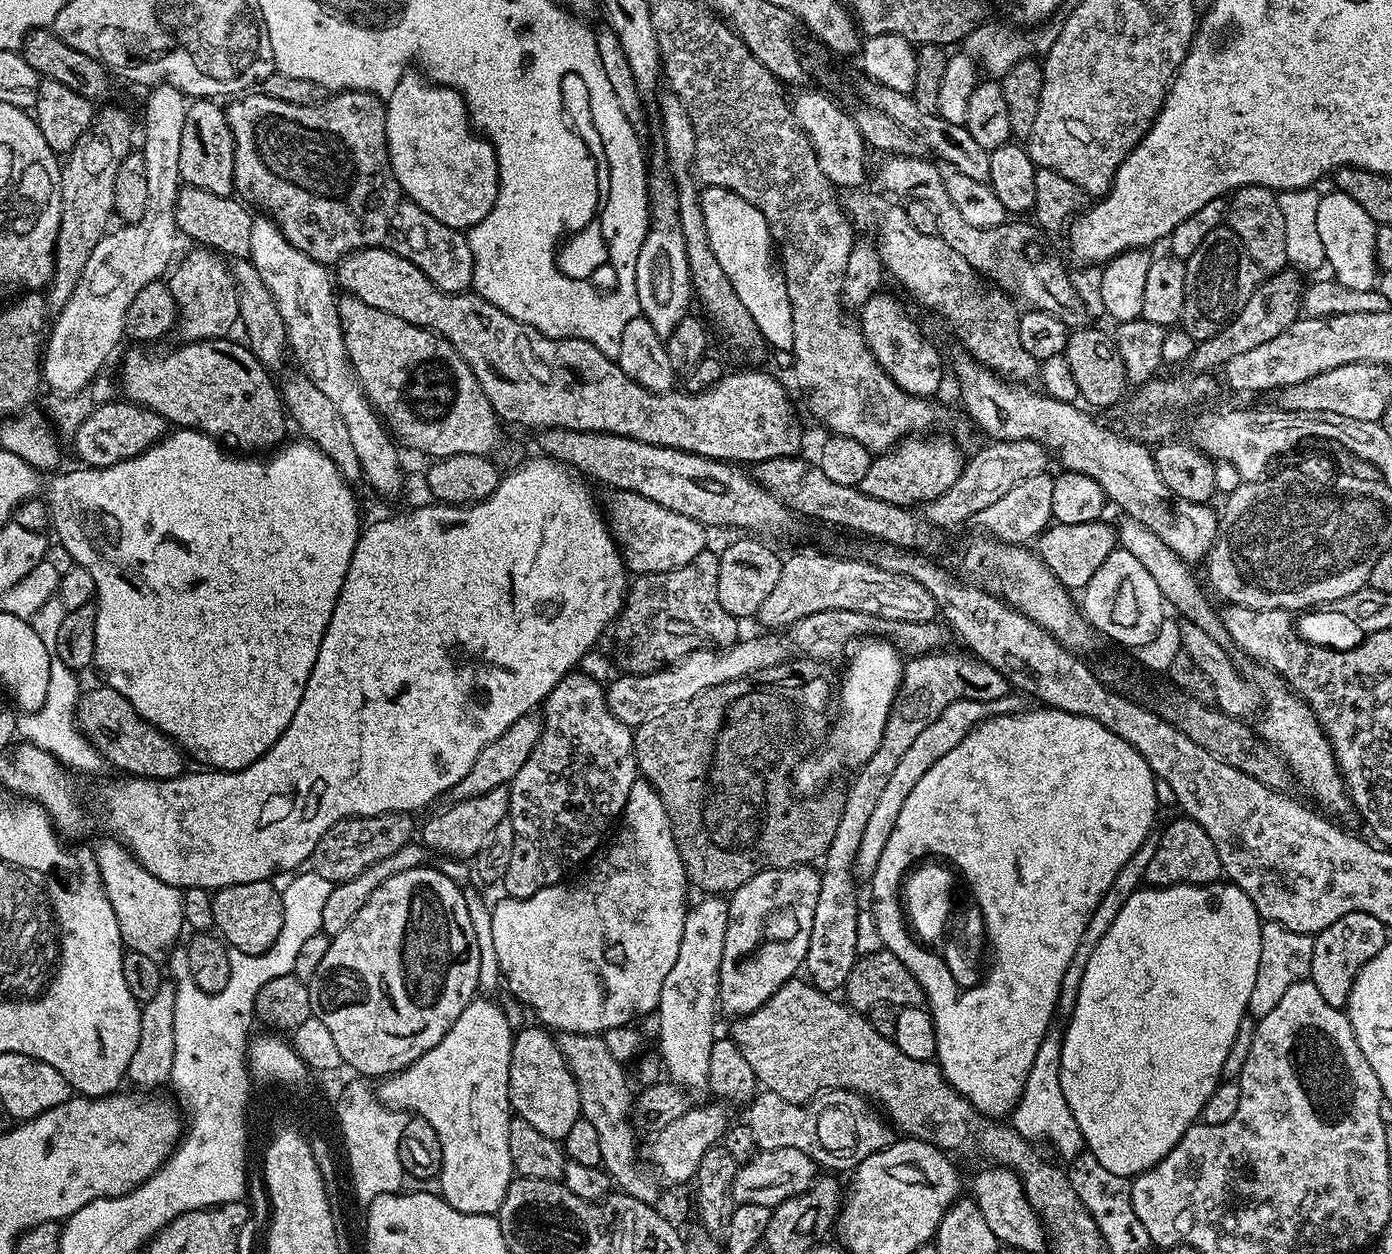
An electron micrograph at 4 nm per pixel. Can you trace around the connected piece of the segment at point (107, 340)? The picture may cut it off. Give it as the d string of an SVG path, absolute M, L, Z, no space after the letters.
M156 86L151 89L152 92L148 96L148 101L144 104L144 145L142 145L142 151L144 154L144 161L146 162L146 183L147 183L147 201L146 201L146 213L143 217L133 225L121 225L120 229L113 229L108 233L105 233L98 244L94 246L94 251L90 254L89 261L86 262L85 269L82 270L82 275L78 280L78 285L75 287L74 293L71 294L70 301L67 302L66 306L59 309L56 322L52 328L50 328L47 340L45 341L45 347L41 357L41 375L43 383L52 390L52 394L57 397L68 397L75 396L83 393L84 389L101 370L106 360L111 356L120 340L123 341L126 310L130 308L130 304L134 302L134 297L138 295L139 291L146 285L150 285L159 281L171 267L173 263L173 256L178 246L178 238L180 239L180 231L177 226L176 220L176 204L178 194L182 187L182 181L180 179L180 171L178 170L178 154L180 153L180 147L182 146L182 126L186 122L186 110L189 106L189 101L186 99L184 93L178 91L177 88L169 88L167 86Z

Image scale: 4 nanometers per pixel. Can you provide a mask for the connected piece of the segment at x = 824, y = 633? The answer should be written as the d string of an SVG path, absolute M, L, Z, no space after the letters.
M822 610L818 614L810 614L791 625L791 632L793 644L791 647L793 649L796 647L800 651L797 653L801 657L817 662L836 660L844 651L847 653L853 645L865 638L887 638L900 652L901 657L911 658L925 656L927 652L939 652L947 649L949 647L948 636L950 637L950 629L944 622L926 624L922 622L898 622L897 620L878 618L874 614L862 614L854 610Z

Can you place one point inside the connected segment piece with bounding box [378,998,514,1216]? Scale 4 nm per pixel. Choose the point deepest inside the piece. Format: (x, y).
(461, 1087)

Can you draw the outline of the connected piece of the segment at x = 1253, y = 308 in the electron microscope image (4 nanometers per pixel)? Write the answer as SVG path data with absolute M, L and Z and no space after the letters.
M1283 270L1261 279L1254 294L1250 294L1250 302L1242 306L1236 317L1210 338L1197 343L1192 351L1191 371L1196 374L1208 374L1213 371L1211 368L1223 369L1224 364L1230 362L1230 358L1238 358L1238 354L1246 354L1249 350L1255 350L1257 346L1270 342L1270 338L1278 338L1282 330L1289 328L1298 319L1301 311L1302 285L1300 286L1299 278L1301 279L1295 271Z

